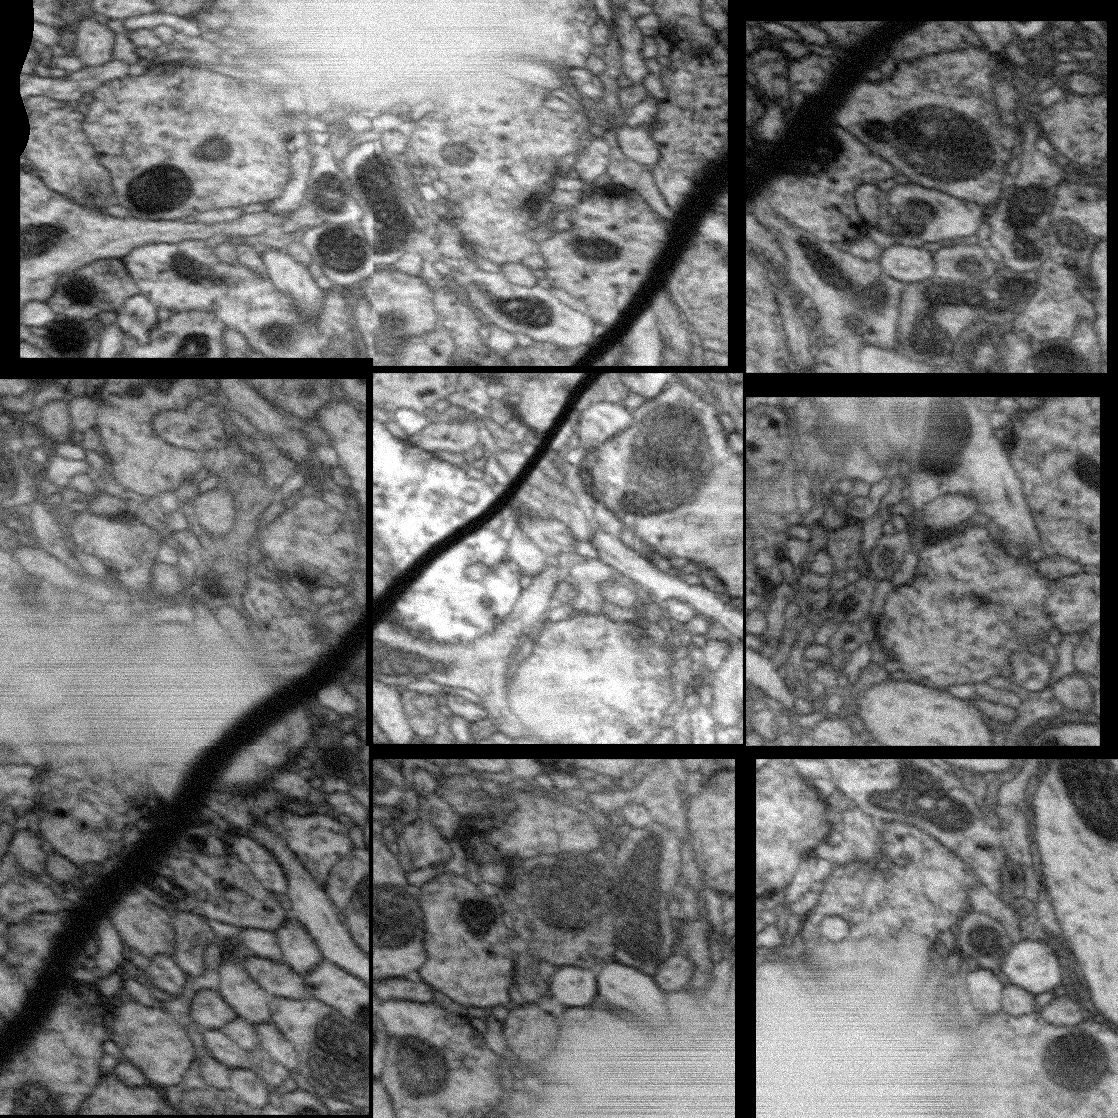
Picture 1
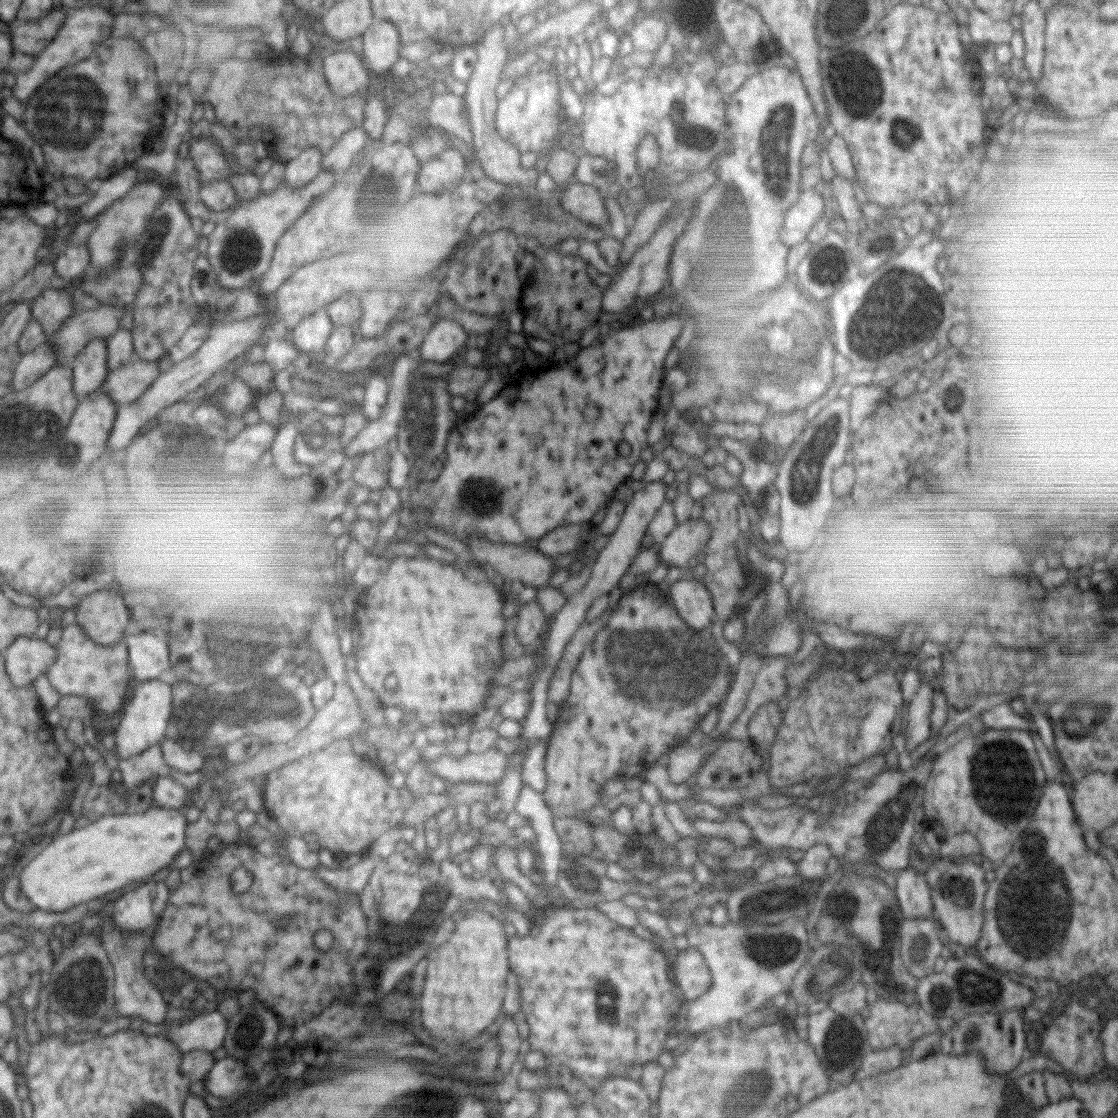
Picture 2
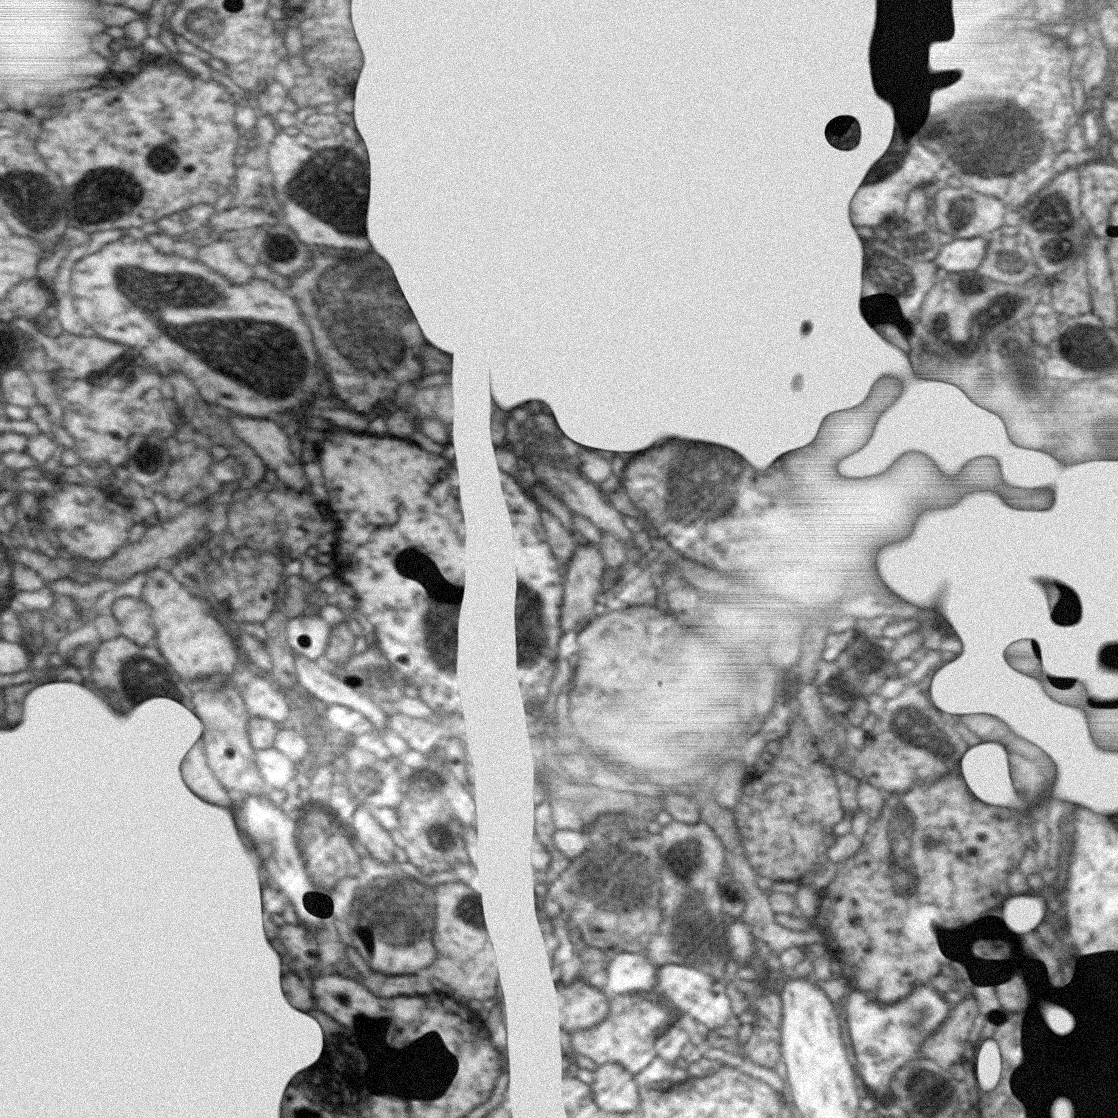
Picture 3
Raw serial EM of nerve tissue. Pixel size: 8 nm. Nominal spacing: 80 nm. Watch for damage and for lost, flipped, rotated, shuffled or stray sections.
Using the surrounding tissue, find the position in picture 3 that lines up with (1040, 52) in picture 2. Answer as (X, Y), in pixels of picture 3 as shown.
(102, 12)

